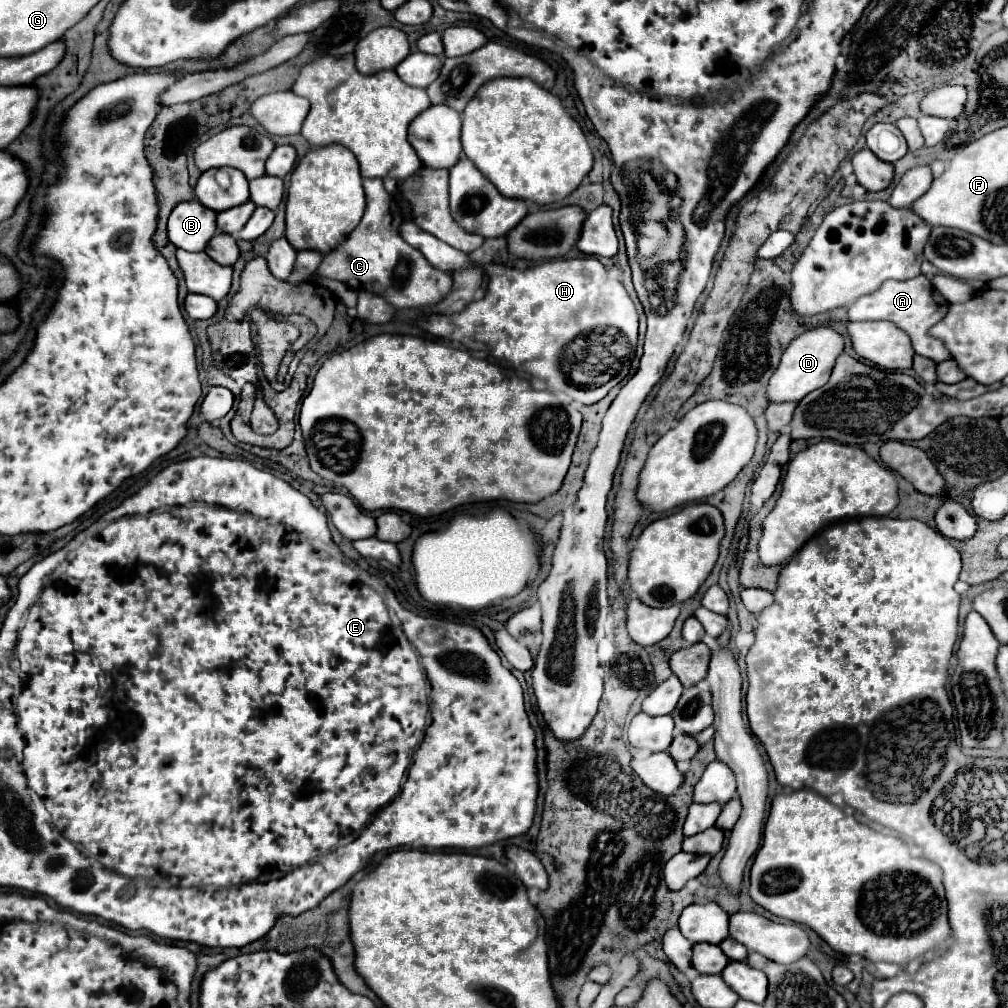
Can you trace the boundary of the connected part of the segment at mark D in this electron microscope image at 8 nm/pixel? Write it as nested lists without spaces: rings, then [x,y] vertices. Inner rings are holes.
[[[815,327],[799,335],[791,341],[791,345],[785,349],[781,363],[777,371],[771,375],[767,385],[767,401],[769,403],[787,403],[787,401],[801,401],[807,393],[815,391],[817,387],[823,387],[829,377],[835,359],[843,353],[843,337],[829,329],[829,327]]]

